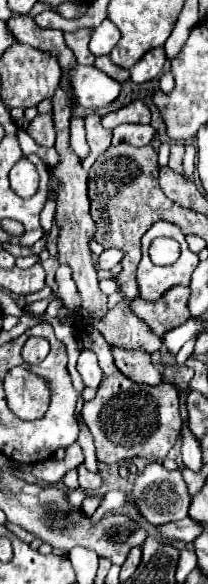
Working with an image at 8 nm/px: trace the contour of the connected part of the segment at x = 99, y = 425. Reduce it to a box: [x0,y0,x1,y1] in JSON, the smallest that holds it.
[79,328,181,464]

